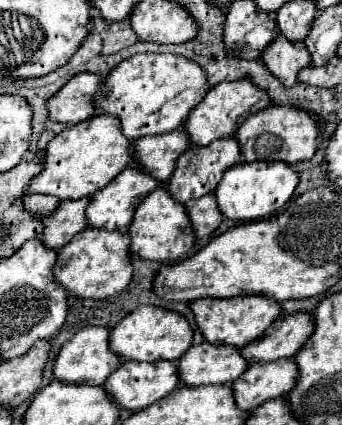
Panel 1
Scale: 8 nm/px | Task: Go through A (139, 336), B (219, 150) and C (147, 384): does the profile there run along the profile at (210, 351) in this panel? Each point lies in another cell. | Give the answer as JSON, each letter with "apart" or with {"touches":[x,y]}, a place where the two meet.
{"A":{"touches":[183,354]},"B":"apart","C":{"touches":[178,374]}}

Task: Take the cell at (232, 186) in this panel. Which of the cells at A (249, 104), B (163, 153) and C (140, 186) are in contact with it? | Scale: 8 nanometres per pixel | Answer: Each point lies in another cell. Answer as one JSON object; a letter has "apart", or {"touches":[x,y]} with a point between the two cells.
{"A":"apart","B":"apart","C":"apart"}

